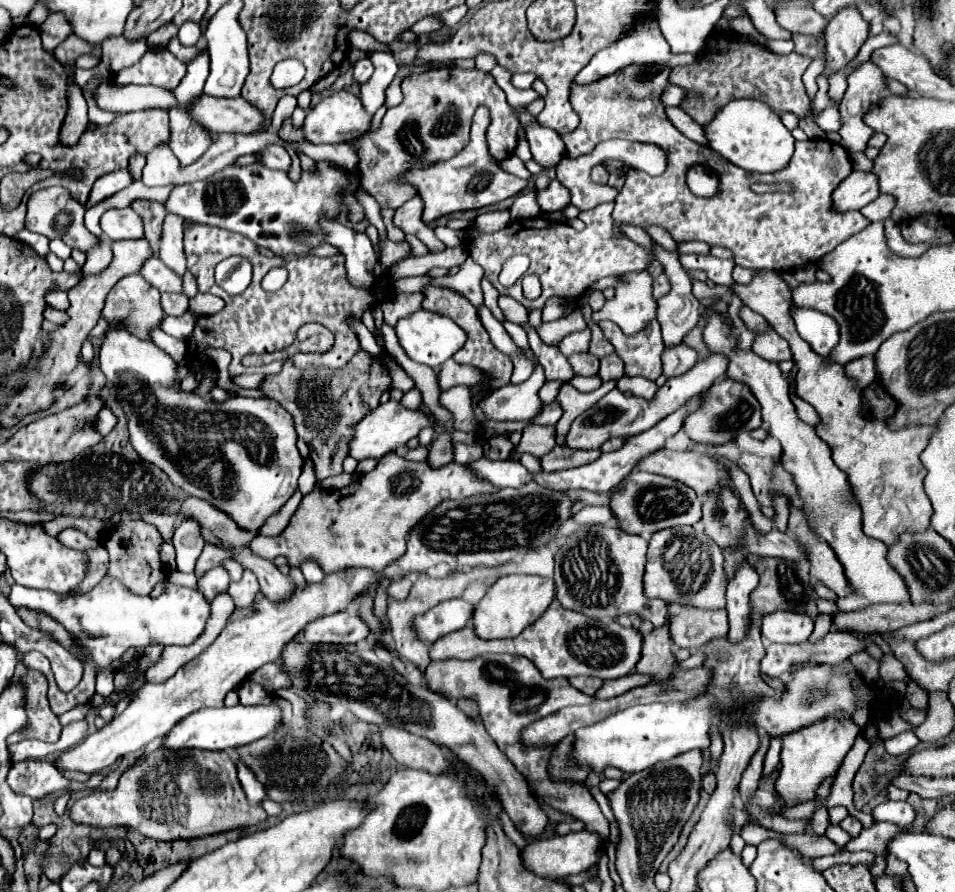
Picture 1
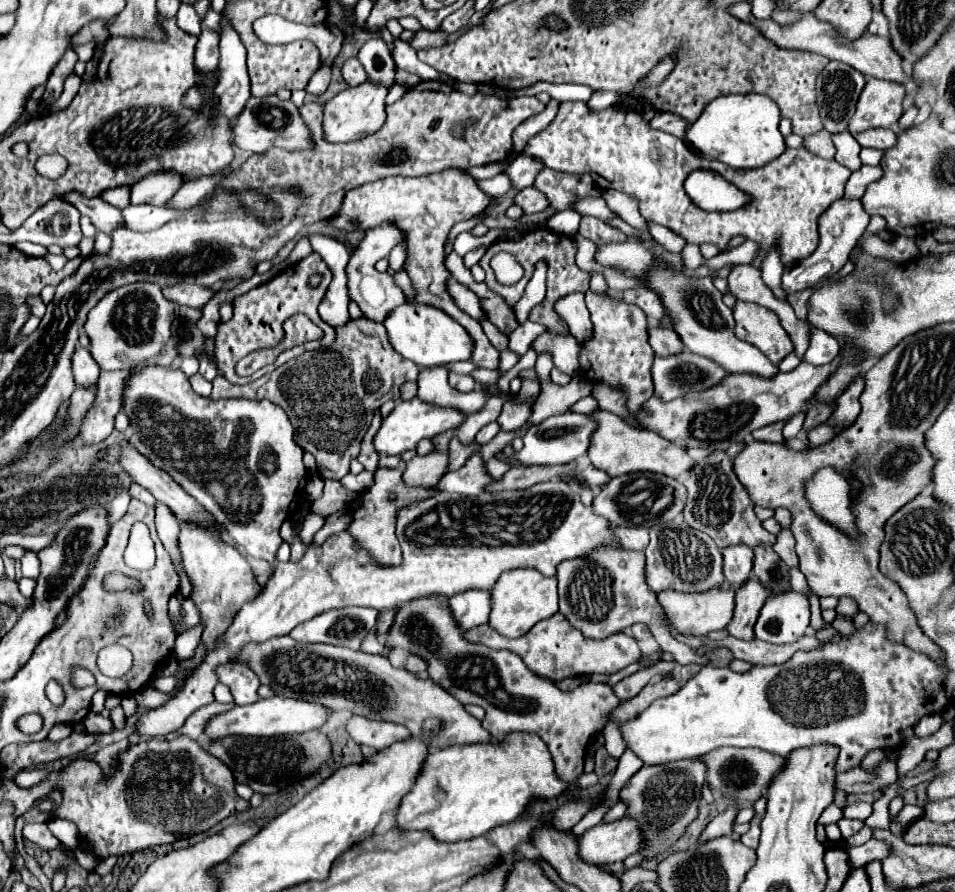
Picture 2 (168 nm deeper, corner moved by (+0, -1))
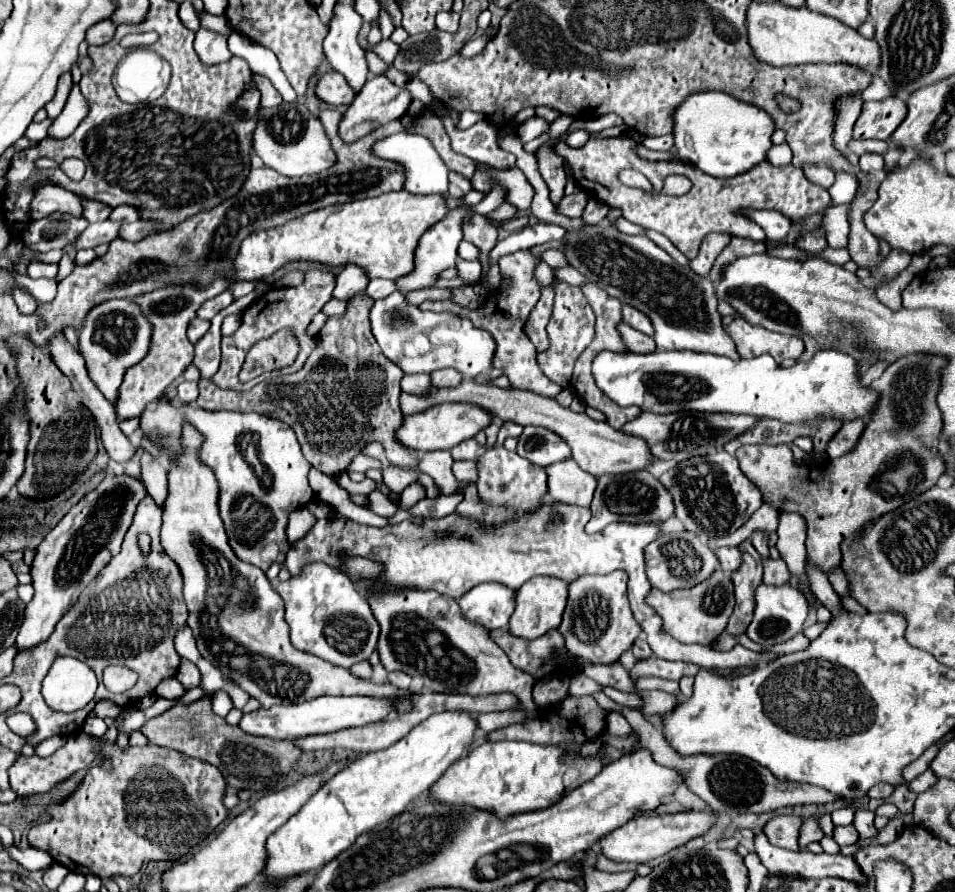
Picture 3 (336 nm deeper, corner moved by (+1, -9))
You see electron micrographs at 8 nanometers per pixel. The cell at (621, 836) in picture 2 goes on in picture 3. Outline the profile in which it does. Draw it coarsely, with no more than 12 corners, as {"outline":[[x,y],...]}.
{"outline":[[713,812],[631,820],[599,840],[613,862],[649,862],[701,836]]}

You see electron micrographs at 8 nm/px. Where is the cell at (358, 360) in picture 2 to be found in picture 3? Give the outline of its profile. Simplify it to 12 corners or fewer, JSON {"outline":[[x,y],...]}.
{"outline":[[347,302],[317,334],[317,366],[249,392],[199,380],[197,406],[259,412],[295,430],[313,468],[347,472],[393,436],[403,372]]}

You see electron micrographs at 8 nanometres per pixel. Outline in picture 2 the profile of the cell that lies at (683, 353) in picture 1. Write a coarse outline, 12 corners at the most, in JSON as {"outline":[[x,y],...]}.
{"outline":[[658,324],[648,328],[654,354],[682,350],[676,332]]}

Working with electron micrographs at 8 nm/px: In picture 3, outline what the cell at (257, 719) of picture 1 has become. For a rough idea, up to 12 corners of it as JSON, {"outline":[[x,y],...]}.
{"outline":[[321,696],[243,714],[241,730],[271,740],[365,726],[393,702]]}

